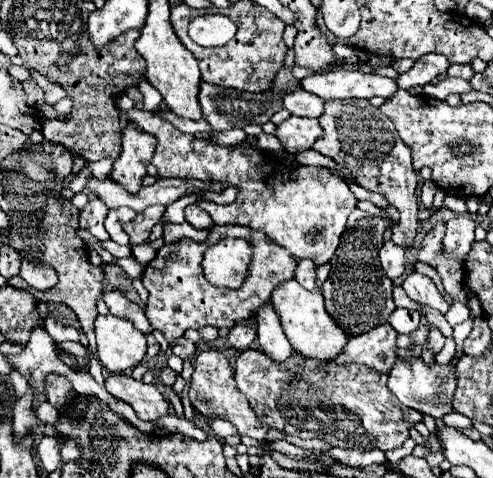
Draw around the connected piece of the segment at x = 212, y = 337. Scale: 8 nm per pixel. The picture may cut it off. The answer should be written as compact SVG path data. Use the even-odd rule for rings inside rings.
M205 326L205 328L201 328L201 330L187 330L185 336L187 336L191 342L195 342L195 346L211 346L211 344L217 340L219 332L217 332L217 328Z

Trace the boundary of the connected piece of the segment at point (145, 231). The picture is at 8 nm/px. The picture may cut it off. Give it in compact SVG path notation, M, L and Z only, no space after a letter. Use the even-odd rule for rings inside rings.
M149 206L147 210L139 212L135 216L135 220L131 220L131 222L125 224L125 232L131 238L131 246L143 244L151 236L153 226L161 220L163 212L165 212L165 208L161 208L161 206Z

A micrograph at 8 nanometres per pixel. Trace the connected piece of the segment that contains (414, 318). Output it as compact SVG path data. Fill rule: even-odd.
M395 308L393 314L389 316L389 324L401 332L401 334L411 334L419 326L419 312L415 310L405 310L405 308Z

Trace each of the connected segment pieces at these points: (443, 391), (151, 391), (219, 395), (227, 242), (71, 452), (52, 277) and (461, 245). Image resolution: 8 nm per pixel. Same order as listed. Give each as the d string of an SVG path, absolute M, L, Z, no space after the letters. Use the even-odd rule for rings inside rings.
M455 356L451 362L447 364L425 364L423 358L411 358L411 360L403 360L397 358L397 362L393 364L393 370L387 374L387 386L389 390L401 400L401 404L421 412L421 414L429 414L433 418L441 418L449 412L453 412L453 394L457 388L457 376L455 376L455 362L461 358Z
M113 374L105 380L105 388L119 400L127 402L141 420L155 420L167 414L167 400L163 394L153 386L139 382L125 374Z
M207 350L207 352L201 352L195 358L195 372L193 372L193 378L191 378L189 396L191 396L193 408L199 414L203 414L205 418L229 420L237 426L241 436L249 436L249 438L255 438L255 440L265 440L265 436L269 432L269 426L263 426L259 422L259 418L255 416L249 400L247 400L247 396L239 392L235 376L233 376L233 368L231 368L229 360L223 354L215 354L215 352ZM205 400L209 400L209 402L205 402Z
M223 238L203 254L203 274L217 288L235 290L247 276L251 244L239 238Z
M60 438L59 448L61 454L61 462L74 461L80 456L79 446L71 439Z
M23 260L23 264L21 264L19 276L21 276L29 286L33 286L33 288L37 288L37 290L51 290L51 288L57 284L57 274L55 274L53 268L43 266L43 264L41 264L41 266L35 266L35 264L25 262L25 260Z
M459 214L451 218L447 222L447 232L443 238L443 254L463 262L475 240L473 230L475 230L475 220L469 214Z

